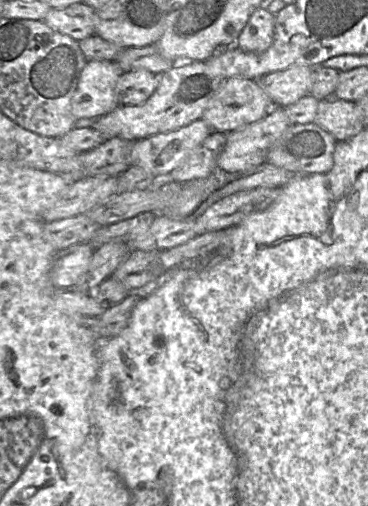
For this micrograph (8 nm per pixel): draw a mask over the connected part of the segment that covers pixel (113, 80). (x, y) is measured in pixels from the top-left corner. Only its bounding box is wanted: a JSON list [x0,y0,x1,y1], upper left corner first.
[72,61,123,118]

